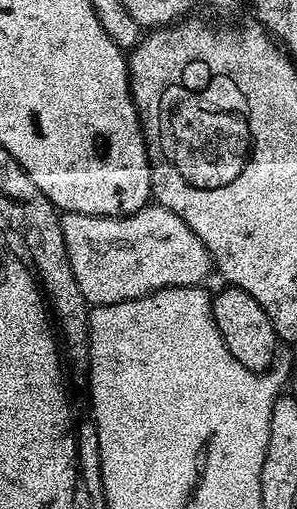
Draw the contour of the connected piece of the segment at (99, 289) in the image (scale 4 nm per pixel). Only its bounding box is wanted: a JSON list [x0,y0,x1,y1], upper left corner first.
[63,202,213,305]

